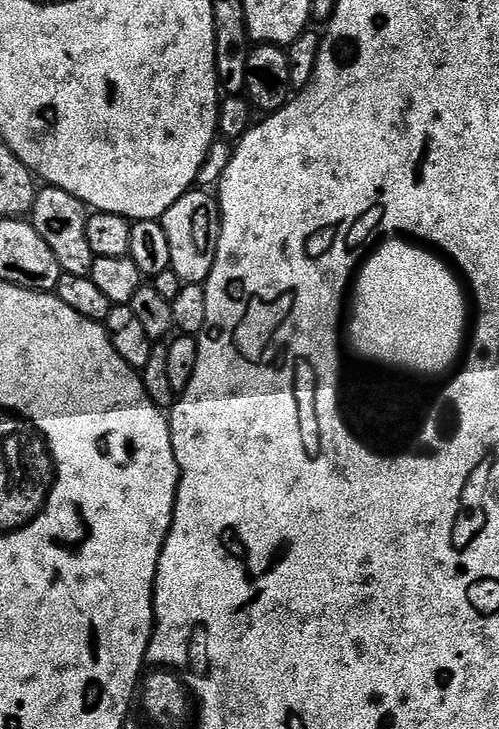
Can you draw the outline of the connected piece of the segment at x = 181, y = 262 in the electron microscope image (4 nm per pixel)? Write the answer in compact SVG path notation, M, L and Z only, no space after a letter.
M208 190L190 191L178 198L170 210L166 210L162 223L170 242L170 262L174 274L178 274L185 284L204 284L210 270L214 270L220 237L220 206L217 197Z

